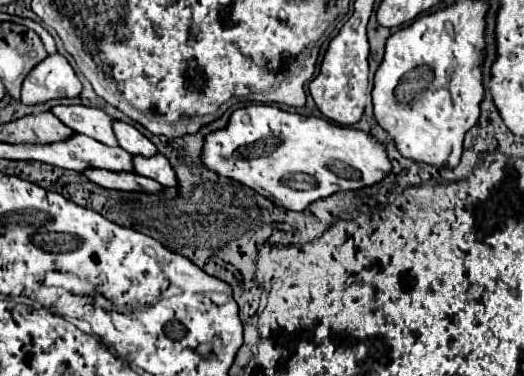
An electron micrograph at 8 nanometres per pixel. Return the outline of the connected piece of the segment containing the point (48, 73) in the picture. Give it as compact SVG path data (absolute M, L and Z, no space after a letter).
M59 53L49 55L31 75L27 75L21 91L21 101L25 105L39 105L51 99L75 99L81 95L81 81L77 79L73 67Z

